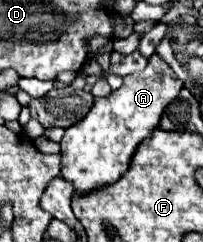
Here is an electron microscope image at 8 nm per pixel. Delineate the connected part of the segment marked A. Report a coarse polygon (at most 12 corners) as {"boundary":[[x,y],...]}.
{"boundary":[[154,54],[60,140],[74,194],[124,176],[182,82]]}

